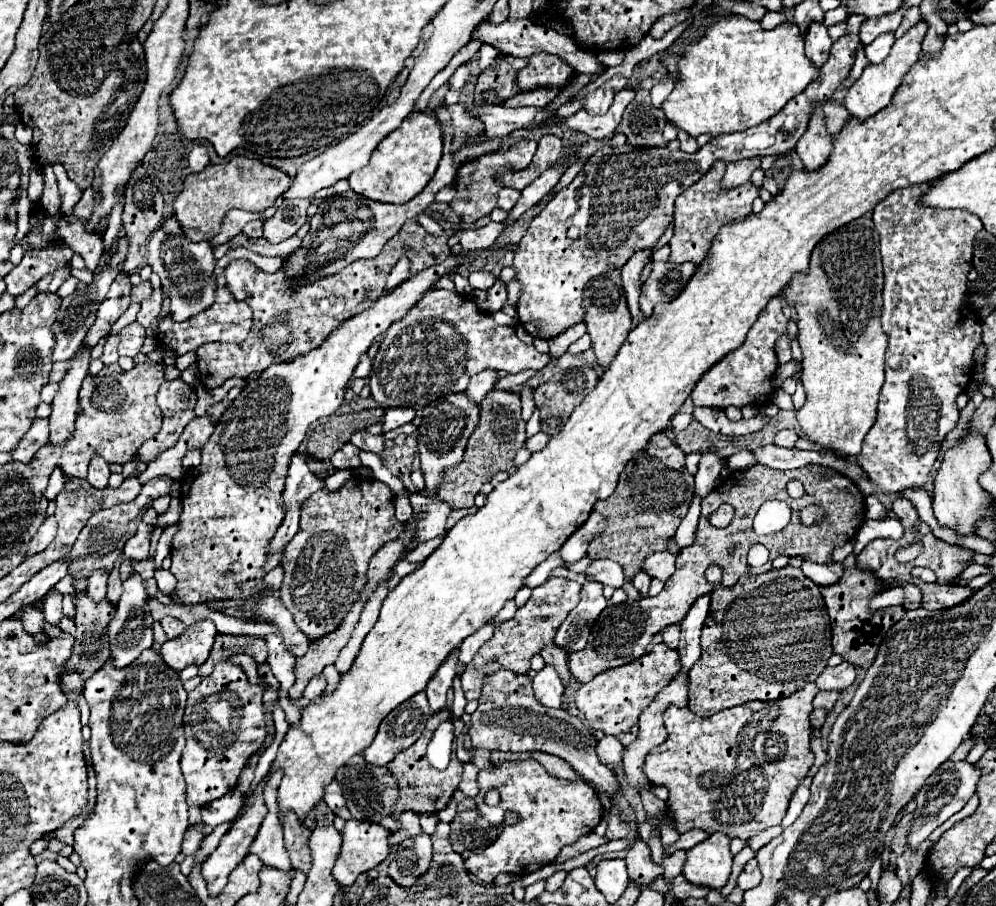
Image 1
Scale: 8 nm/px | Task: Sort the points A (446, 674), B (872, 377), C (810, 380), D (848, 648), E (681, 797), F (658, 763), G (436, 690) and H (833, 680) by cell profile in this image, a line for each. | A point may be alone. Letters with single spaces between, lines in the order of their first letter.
A G
B C
D
E F
H

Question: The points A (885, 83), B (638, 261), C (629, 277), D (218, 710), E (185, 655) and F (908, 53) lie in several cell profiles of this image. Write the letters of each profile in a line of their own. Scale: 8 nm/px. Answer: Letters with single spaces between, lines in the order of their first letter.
A F
B C
D
E

